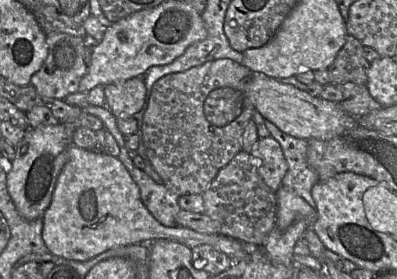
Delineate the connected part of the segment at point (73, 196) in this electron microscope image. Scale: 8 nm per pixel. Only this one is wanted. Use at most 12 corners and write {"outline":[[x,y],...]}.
{"outline":[[74,144],[42,220],[49,252],[87,261],[173,240],[234,260],[260,248],[162,225],[117,157]]}

